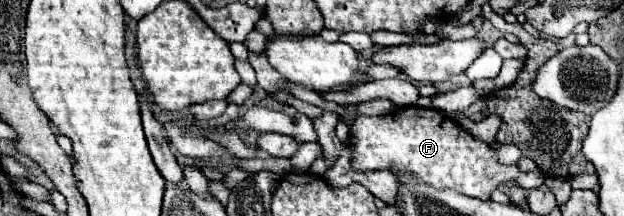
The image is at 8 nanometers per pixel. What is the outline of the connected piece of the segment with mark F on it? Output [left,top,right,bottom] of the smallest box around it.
[352,107,545,199]

